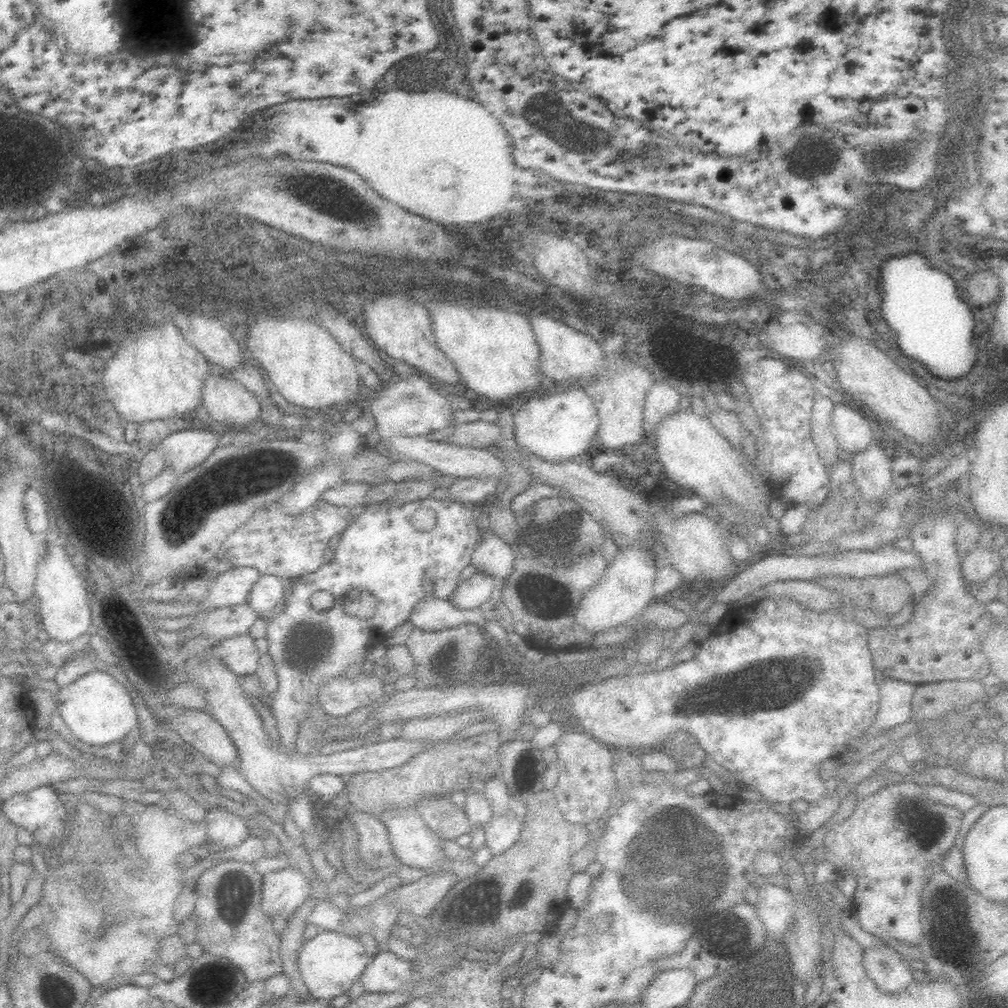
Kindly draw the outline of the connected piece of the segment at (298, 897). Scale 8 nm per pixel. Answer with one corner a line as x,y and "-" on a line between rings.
286,868
280,872
270,872
264,876
262,884
262,910
266,916
292,916
308,898
310,882
304,872
296,868

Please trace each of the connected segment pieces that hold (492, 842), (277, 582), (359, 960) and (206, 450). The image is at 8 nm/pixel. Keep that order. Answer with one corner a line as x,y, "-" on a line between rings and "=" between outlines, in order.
514,814
494,816
490,820
490,824
486,824
486,828
484,828
486,846
492,850
492,854
504,852
506,848
510,848
518,840
520,828
522,828
522,820
=
260,576
258,582
252,586
250,594
250,606
258,608
260,612
268,612
272,610
278,600
284,596
286,588
290,586
290,582
286,578
274,578
274,576
=
328,930
318,932
298,952
300,974
302,974
302,978
310,990
310,996
314,1000
326,1000
326,1002
344,994
358,980
358,976
364,972
364,968
370,962
372,960
366,954
360,940
346,936
346,934
340,934
340,932
328,932
=
180,430
162,440
162,452
166,456
166,468
186,472
202,464
216,448
220,436
216,432

